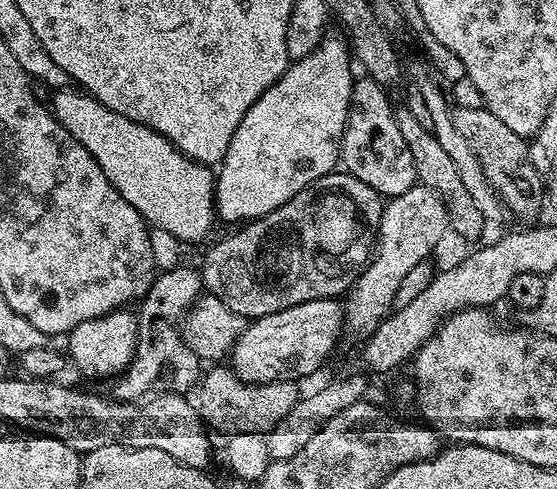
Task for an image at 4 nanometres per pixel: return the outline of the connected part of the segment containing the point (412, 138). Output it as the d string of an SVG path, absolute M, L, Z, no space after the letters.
M403 106L396 109L397 125L399 134L403 134L403 142L407 142L407 150L411 150L411 162L415 162L415 174L417 184L422 188L431 189L443 202L443 206L449 211L449 226L452 235L462 236L465 240L482 239L481 231L487 227L485 215L475 206L471 194L463 186L459 179L459 170L451 163L451 157L439 146L432 130L423 127L419 122L415 122L415 114Z

